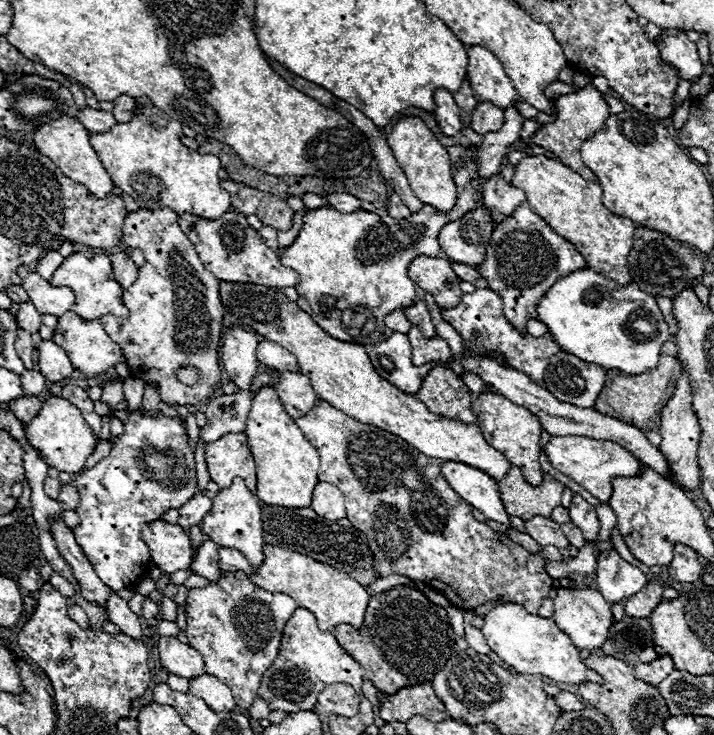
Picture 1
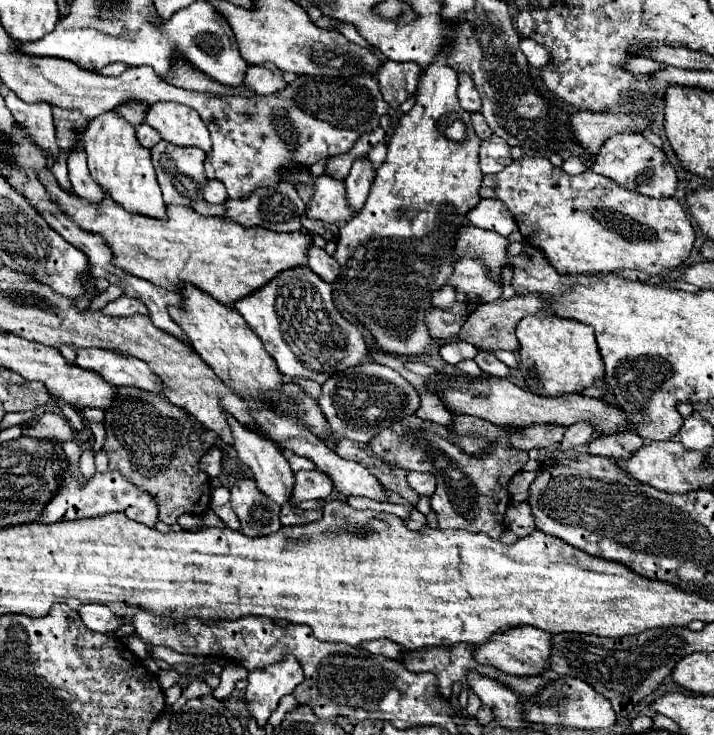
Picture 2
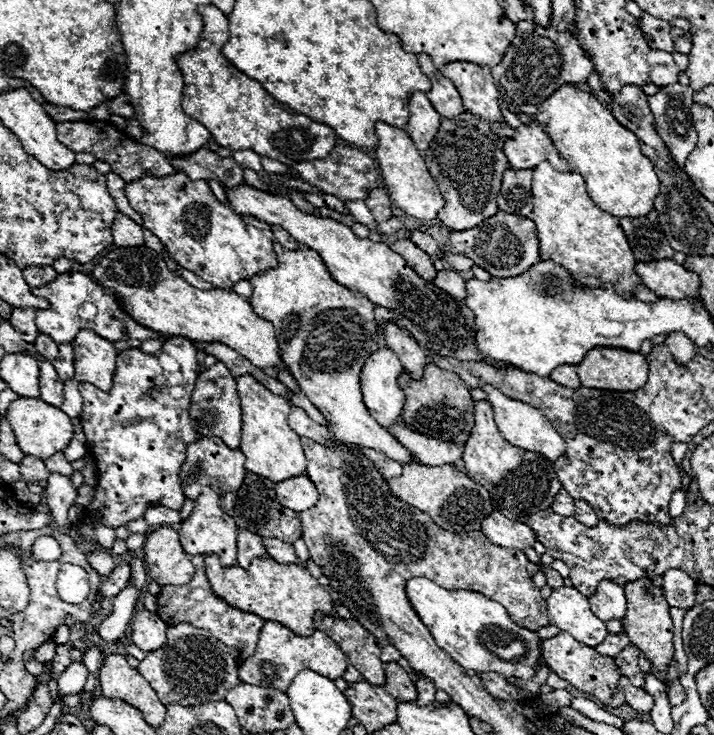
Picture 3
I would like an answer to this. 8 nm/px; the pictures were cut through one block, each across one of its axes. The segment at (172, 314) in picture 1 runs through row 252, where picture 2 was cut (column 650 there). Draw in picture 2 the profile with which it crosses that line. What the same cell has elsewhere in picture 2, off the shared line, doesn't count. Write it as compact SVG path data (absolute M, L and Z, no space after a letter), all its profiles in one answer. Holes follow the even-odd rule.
M624 134L624 136L612 136L604 144L604 148L596 154L592 170L596 174L602 174L610 178L612 182L620 184L626 190L650 196L650 198L670 198L676 192L678 178L676 170L668 162L664 150L652 146L642 134Z

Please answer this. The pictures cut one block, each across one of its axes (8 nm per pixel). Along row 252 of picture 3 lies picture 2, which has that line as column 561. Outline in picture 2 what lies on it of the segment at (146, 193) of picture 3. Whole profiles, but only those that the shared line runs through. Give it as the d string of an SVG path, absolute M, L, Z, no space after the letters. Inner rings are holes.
M518 158L514 160L510 166L506 166L502 172L498 174L490 174L490 176L484 176L484 182L482 182L482 188L480 188L480 196L482 198L498 198L502 200L508 210L512 212L512 216L516 218L516 224L524 236L524 240L528 240L528 244L532 244L534 248L538 250L544 250L546 258L550 260L550 264L560 272L560 274L588 274L588 272L616 272L616 270L640 270L640 272L646 272L648 276L666 276L668 272L680 268L684 264L684 260L690 256L690 250L694 246L694 228L688 220L688 216L684 214L682 206L674 200L674 198L664 198L664 200L656 200L656 198L648 198L648 196L640 196L638 192L628 192L626 188L620 188L618 184L612 184L606 176L600 176L592 170L586 170L578 176L568 176L562 168L554 168L550 164L548 158Z

